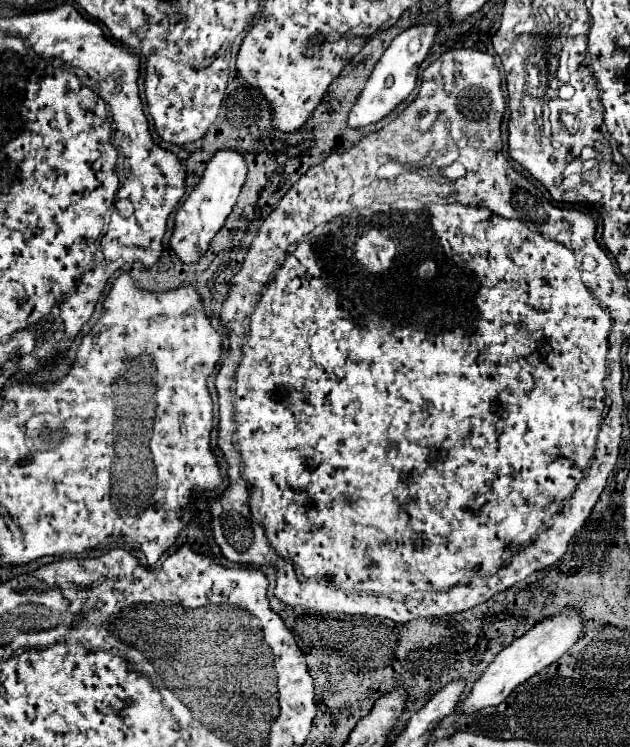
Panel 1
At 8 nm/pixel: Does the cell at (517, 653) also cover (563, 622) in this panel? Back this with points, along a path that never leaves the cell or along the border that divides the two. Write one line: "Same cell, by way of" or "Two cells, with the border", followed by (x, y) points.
Same cell, by way of (542, 638)

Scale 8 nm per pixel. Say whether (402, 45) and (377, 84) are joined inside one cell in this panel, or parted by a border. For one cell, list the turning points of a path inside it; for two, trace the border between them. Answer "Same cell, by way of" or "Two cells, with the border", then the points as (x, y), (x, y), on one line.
Same cell, by way of (389, 64)

